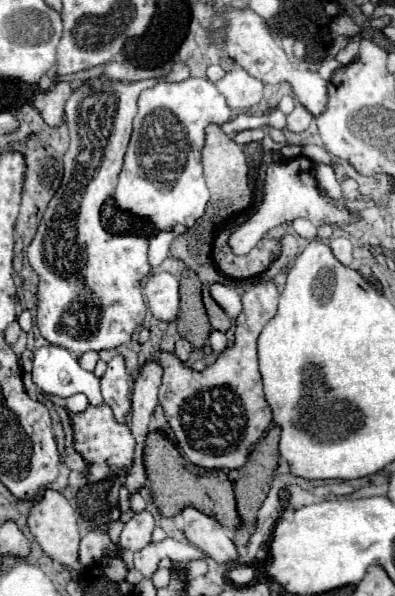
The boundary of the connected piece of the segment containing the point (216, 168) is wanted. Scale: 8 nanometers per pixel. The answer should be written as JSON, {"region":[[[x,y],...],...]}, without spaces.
{"region":[[[216,124],[208,126],[206,146],[202,150],[202,164],[204,164],[204,178],[206,178],[206,184],[208,184],[208,190],[210,190],[210,200],[206,204],[206,212],[204,212],[204,216],[200,216],[200,220],[192,228],[188,228],[188,232],[184,236],[176,236],[172,240],[170,254],[174,258],[182,260],[190,270],[196,272],[196,276],[202,282],[202,296],[204,296],[204,306],[206,306],[210,324],[216,330],[226,332],[232,326],[232,322],[226,316],[226,312],[210,296],[210,286],[214,282],[220,282],[220,284],[228,282],[228,278],[214,264],[212,242],[216,238],[216,232],[228,222],[228,218],[232,218],[234,214],[240,214],[240,212],[250,208],[250,204],[252,204],[252,188],[250,188],[250,182],[248,182],[248,162],[246,162],[246,156],[242,152],[242,148],[236,146],[232,142],[232,138],[228,138],[220,130],[220,126],[216,126]]]}

